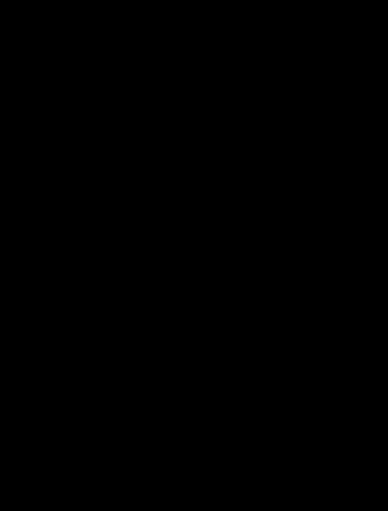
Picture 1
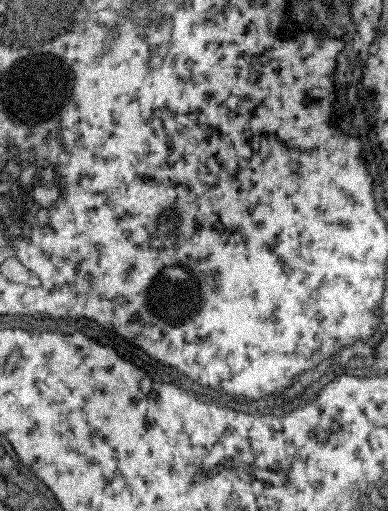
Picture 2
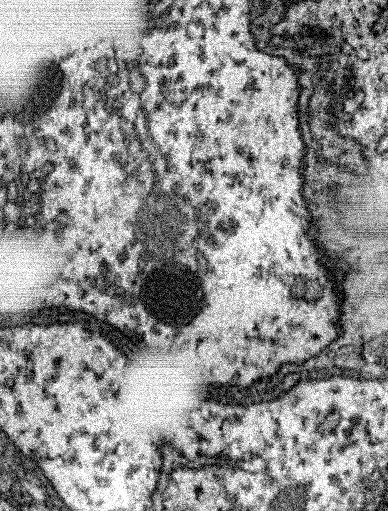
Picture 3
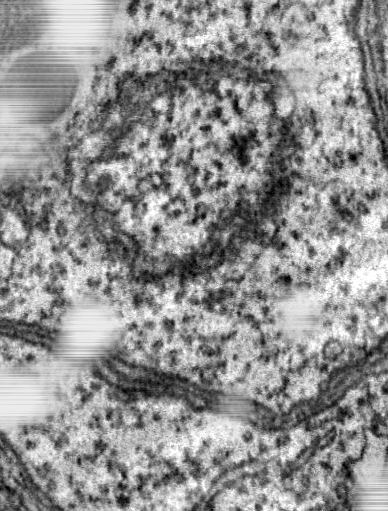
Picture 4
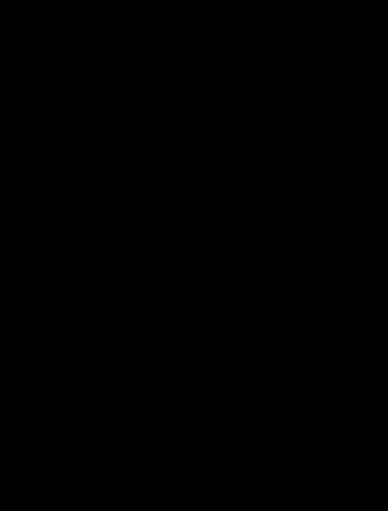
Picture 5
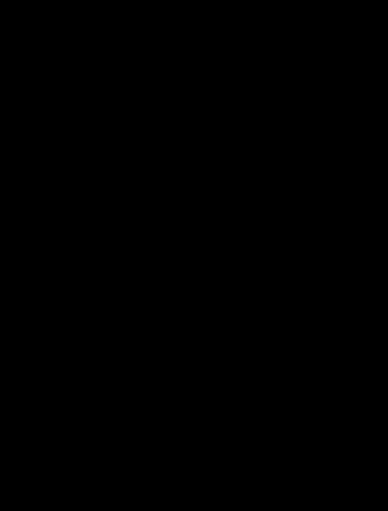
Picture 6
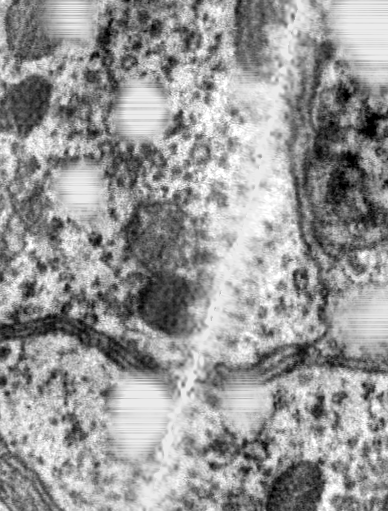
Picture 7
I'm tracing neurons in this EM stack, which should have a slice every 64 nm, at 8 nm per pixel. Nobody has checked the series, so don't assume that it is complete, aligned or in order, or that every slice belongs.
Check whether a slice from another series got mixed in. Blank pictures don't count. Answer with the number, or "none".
none

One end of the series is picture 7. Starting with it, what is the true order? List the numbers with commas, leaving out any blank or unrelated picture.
7, 3, 2, 4

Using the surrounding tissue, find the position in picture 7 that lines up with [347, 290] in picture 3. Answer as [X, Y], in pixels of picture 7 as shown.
[350, 278]

